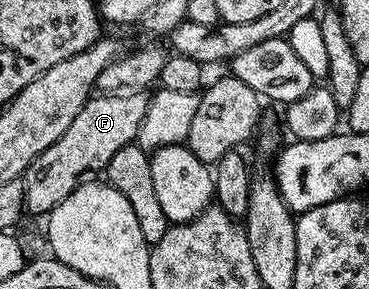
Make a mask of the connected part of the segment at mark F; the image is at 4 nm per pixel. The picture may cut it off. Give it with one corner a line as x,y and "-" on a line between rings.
145,91
91,97
66,132
39,154
23,173
26,210
47,215
73,192
78,185
78,176
92,170
103,171
120,148
131,145
137,139
149,99

